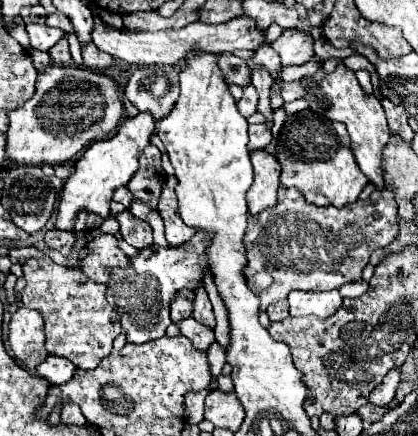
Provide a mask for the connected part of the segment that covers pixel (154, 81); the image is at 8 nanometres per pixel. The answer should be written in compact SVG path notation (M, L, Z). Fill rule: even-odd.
M170 65L136 69L130 75L124 93L138 111L150 111L154 119L162 119L178 99L178 71Z

